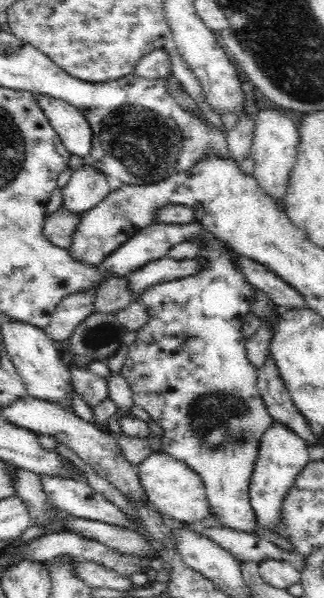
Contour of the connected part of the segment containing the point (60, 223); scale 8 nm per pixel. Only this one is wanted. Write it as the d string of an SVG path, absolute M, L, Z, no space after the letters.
M61 203L58 210L46 215L43 236L59 248L72 248L72 236L83 214L72 212Z

